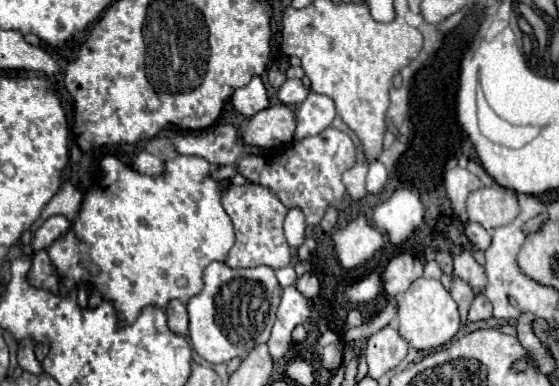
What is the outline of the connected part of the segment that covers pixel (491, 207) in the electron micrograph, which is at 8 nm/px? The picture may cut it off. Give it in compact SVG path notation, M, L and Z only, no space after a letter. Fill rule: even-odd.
M503 186L479 188L469 194L467 214L471 222L481 224L483 228L499 228L513 222L519 214L517 198L509 194Z

